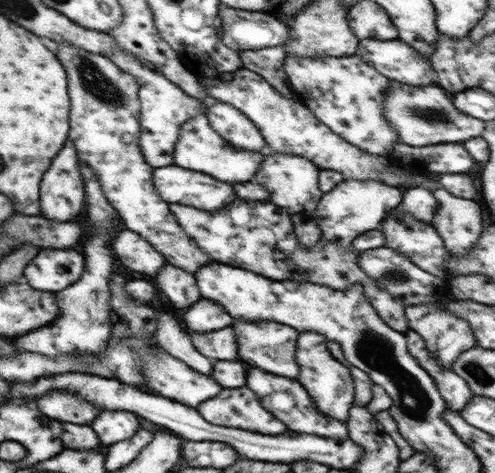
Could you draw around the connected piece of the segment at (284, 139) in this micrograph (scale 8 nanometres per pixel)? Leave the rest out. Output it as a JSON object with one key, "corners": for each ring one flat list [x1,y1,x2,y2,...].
{"corners":[[245,69,233,73,233,79,227,82,220,77,202,83,209,99,217,99,221,103,229,103,242,111,257,126,259,133,265,139,266,149,272,153,287,153,309,159,320,170,339,171,345,179,373,179,389,183,391,187,427,187,427,175,407,177,401,169,395,169,385,157,369,155,355,145,347,142,331,131,309,108,297,98,287,98,277,92,261,75]]}

